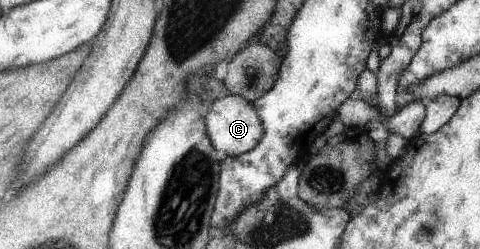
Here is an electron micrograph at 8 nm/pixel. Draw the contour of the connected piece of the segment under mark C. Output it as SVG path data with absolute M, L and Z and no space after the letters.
M236 94L216 99L212 104L212 111L205 116L204 120L214 149L224 152L228 157L252 152L265 137L265 129L257 109L252 107L252 102L248 103L246 98Z

